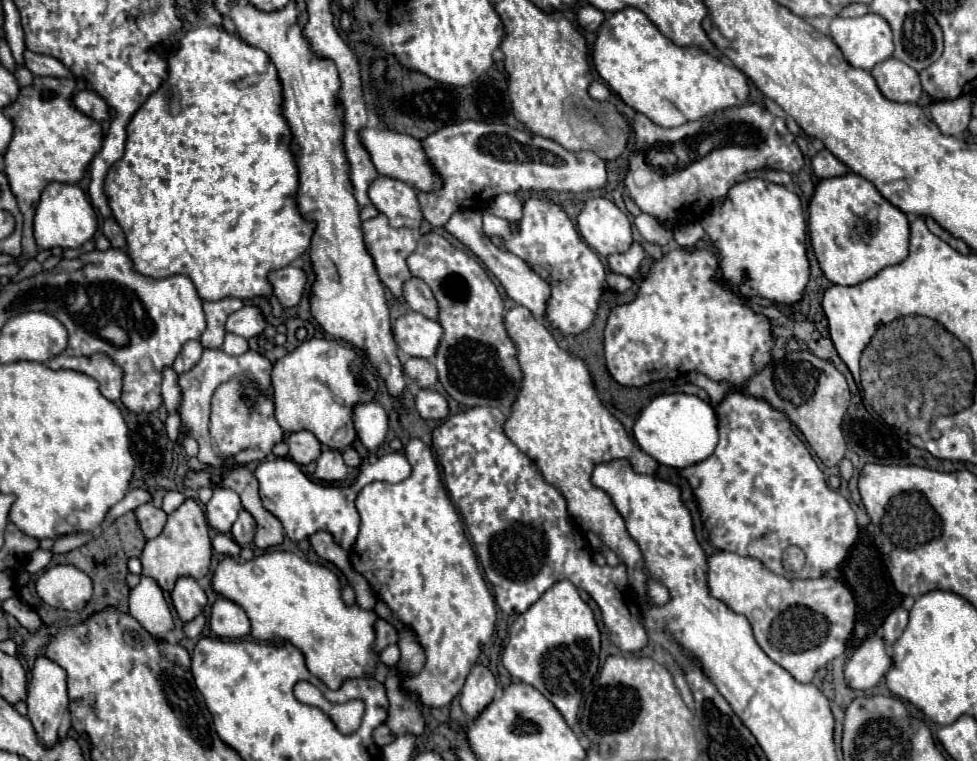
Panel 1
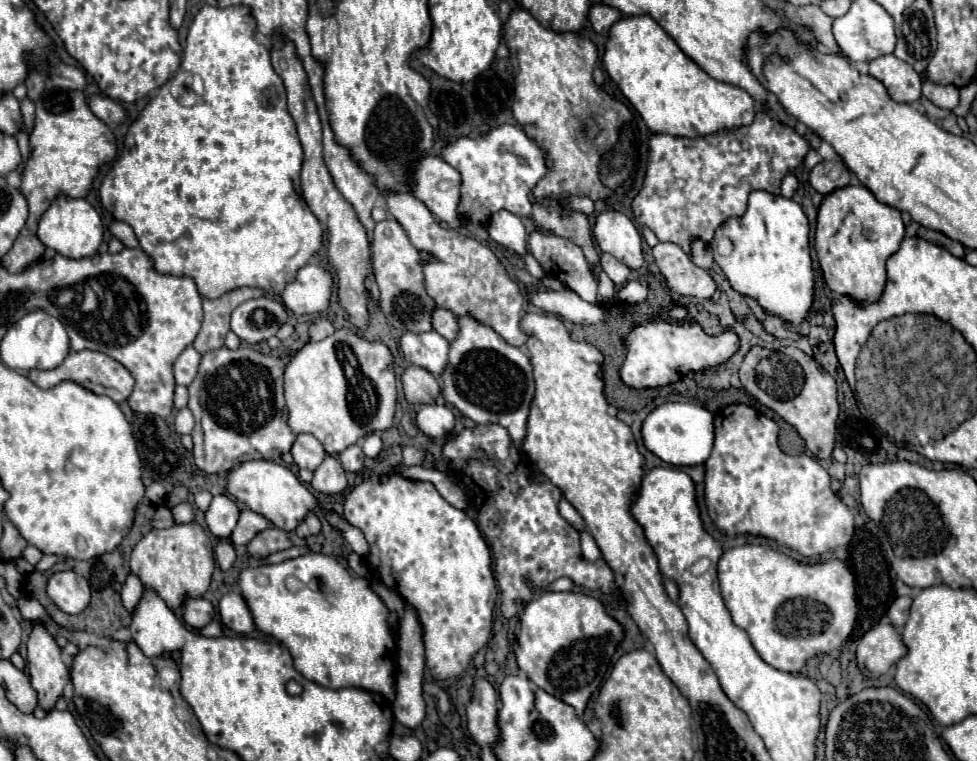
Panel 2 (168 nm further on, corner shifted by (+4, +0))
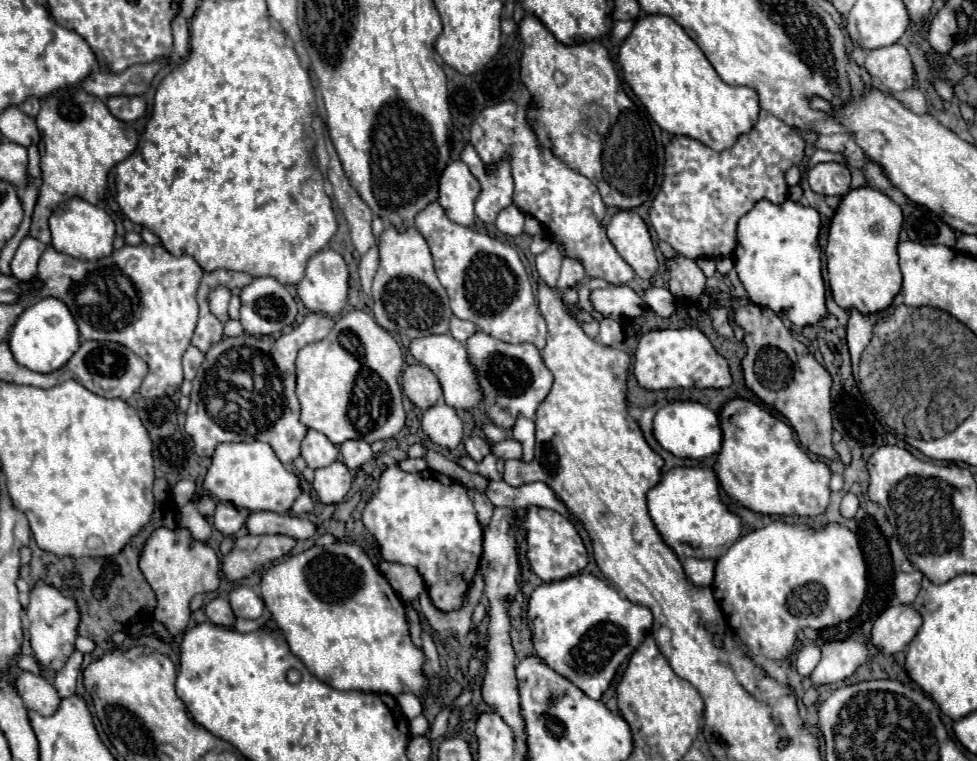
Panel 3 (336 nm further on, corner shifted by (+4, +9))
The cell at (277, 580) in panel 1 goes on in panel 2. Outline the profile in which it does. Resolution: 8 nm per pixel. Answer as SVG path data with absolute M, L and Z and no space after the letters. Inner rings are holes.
M308 552L300 558L286 560L280 564L246 568L240 572L238 586L242 590L242 596L248 602L248 608L252 610L256 626L264 634L274 636L278 642L282 642L290 650L294 666L304 678L332 690L338 690L344 686L356 686L360 690L384 694L388 700L394 700L396 638L394 638L394 630L388 624L388 608L384 606L380 596L372 590L366 578L350 574L348 568L344 568L332 556L321 552ZM288 576L300 582L298 588L296 584L292 584L292 592L288 592L284 584Z

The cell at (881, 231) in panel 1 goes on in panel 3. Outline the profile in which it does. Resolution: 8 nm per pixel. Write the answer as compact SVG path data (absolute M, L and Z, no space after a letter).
M872 187L850 189L832 217L826 259L828 259L828 283L834 301L842 309L858 309L860 313L876 313L886 309L894 295L900 291L902 273L898 267L898 235L902 229L902 209L882 191Z

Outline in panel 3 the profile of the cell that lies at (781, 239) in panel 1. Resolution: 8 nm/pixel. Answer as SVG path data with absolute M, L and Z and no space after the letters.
M766 199L758 201L752 211L748 211L736 227L736 249L734 249L734 269L748 291L752 303L772 309L778 317L786 317L792 325L816 325L826 311L824 299L824 281L820 271L820 215L814 207L804 207L792 199L786 199L782 205L774 205Z

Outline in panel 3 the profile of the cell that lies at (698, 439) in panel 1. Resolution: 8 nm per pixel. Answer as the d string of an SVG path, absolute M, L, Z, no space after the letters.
M676 401L658 409L654 417L654 437L666 451L682 459L704 459L716 455L722 443L722 431L716 413L696 401Z

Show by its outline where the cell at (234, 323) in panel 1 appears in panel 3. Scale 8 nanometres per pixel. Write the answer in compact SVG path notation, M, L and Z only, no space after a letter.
M258 277L240 293L240 323L250 335L270 335L292 325L296 301L274 277Z

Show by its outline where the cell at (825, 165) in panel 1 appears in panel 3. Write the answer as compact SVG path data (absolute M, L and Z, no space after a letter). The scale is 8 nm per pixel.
M818 163L808 171L808 183L820 195L844 195L850 189L850 171L844 163Z

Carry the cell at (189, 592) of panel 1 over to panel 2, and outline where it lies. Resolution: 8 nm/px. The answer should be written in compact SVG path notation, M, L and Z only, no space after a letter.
M188 598L184 602L184 620L188 626L200 630L214 618L214 606L206 598Z

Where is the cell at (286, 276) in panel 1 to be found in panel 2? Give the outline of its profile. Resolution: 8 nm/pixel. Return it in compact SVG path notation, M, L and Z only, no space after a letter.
M310 262L298 272L296 280L284 288L282 302L296 314L324 312L330 304L332 284L332 274L326 268Z

